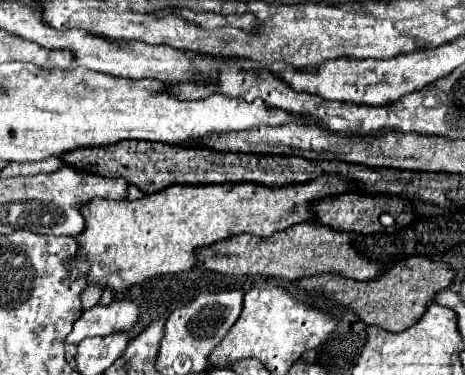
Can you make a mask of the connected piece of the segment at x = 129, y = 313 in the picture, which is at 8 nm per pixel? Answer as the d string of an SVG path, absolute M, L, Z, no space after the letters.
M114 300L108 306L96 304L84 310L76 320L74 330L68 334L65 343L78 344L88 336L106 336L112 332L128 332L138 320L138 306L130 300Z

